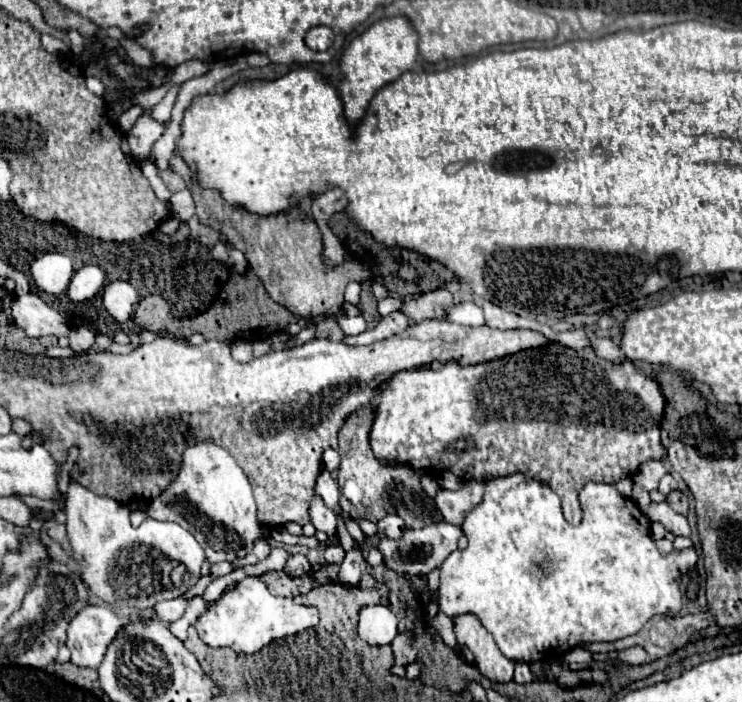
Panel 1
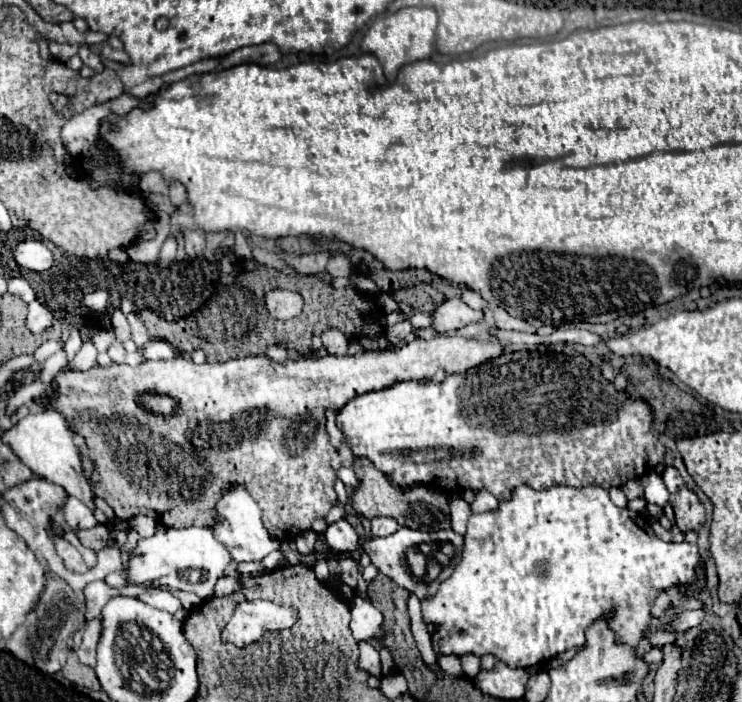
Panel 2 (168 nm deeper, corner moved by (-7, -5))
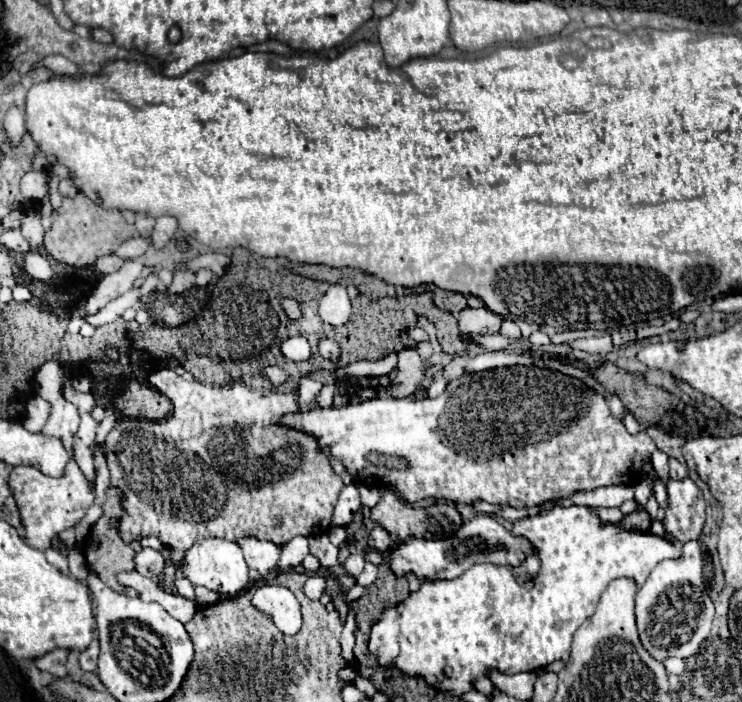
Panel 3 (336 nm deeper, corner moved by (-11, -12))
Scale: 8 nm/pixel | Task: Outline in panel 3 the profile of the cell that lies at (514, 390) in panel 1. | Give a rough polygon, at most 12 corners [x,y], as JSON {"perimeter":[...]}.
{"perimeter":[[576,378],[290,412],[356,482],[524,508],[656,450]]}

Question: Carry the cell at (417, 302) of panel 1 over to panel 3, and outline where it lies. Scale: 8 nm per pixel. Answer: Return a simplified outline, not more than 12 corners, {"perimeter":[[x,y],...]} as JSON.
{"perimeter":[[488,308],[460,312],[466,334],[498,334],[502,318]]}

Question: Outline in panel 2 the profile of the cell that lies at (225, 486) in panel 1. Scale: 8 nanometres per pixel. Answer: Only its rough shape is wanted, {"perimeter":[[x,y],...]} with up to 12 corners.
{"perimeter":[[244,485],[218,497],[212,535],[236,563],[280,549]]}

